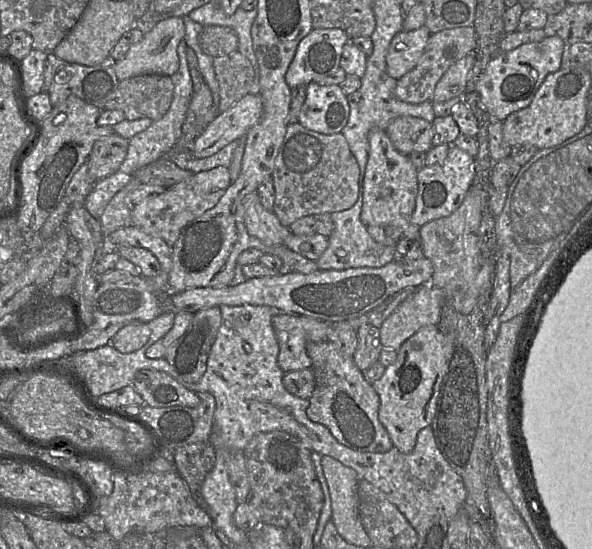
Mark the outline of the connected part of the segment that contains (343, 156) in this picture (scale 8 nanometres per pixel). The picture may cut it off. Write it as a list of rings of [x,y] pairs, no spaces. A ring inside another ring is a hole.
[[[296,122],[288,124],[284,140],[275,158],[272,180],[275,191],[273,212],[281,225],[290,227],[296,220],[310,215],[334,213],[351,208],[358,199],[360,169],[343,134],[321,134]]]

